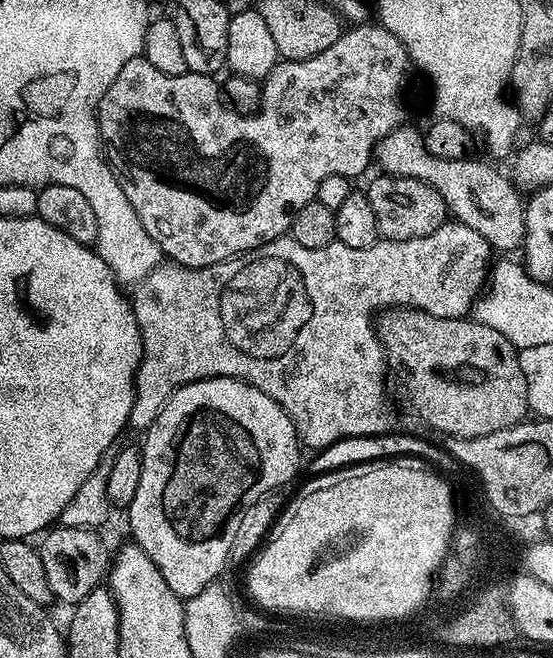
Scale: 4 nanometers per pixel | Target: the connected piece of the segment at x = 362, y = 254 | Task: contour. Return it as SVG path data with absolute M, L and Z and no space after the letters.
M445 222L434 234L426 234L422 238L410 238L409 240L377 239L374 246L365 246L363 250L354 250L354 246L346 246L342 243L327 244L321 248L307 248L298 246L291 238L271 240L269 244L263 244L261 248L255 248L253 252L246 252L242 256L233 256L230 260L223 260L217 264L211 264L205 268L186 268L175 262L161 262L146 278L135 285L131 293L130 303L134 310L134 318L138 322L138 330L142 334L142 359L140 368L136 372L136 393L134 394L134 406L130 406L130 418L128 428L140 428L146 430L154 422L154 418L162 410L165 400L173 396L182 386L186 386L195 380L209 380L225 376L246 382L262 394L270 394L282 410L294 422L296 435L300 437L301 445L305 449L319 450L330 446L339 440L354 438L355 436L383 436L391 433L392 408L388 405L388 396L384 393L384 372L382 367L382 349L380 337L376 335L374 317L381 310L393 308L417 308L419 312L429 312L438 318L464 318L473 311L474 305L480 298L480 293L486 287L486 281L490 276L490 263L488 255L493 255L494 250L489 246L488 240L478 234L478 230L470 230L470 226L459 222Z

